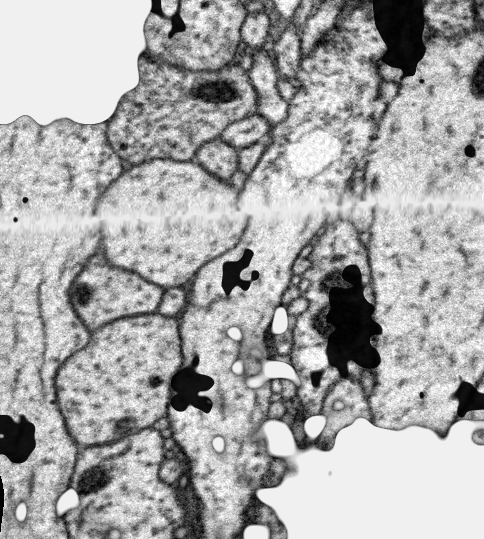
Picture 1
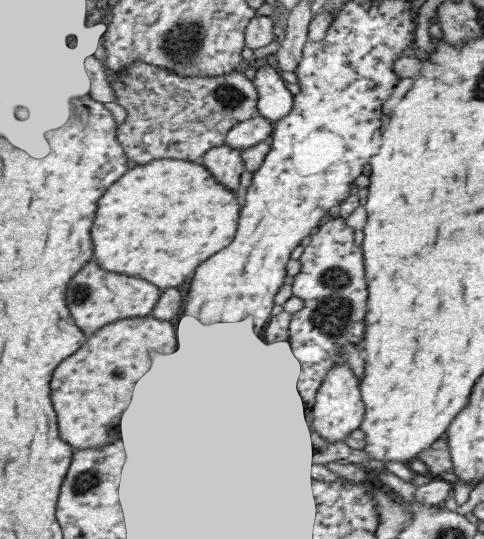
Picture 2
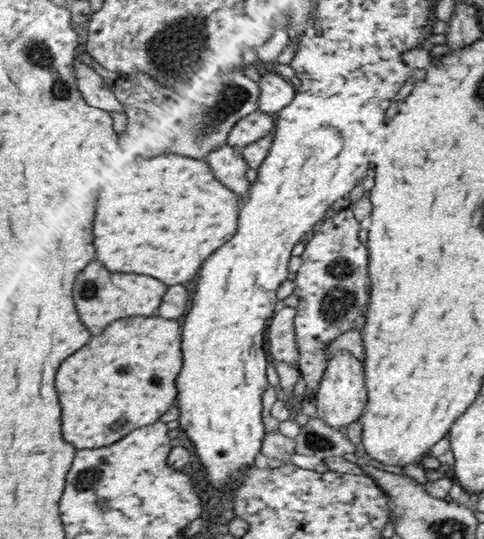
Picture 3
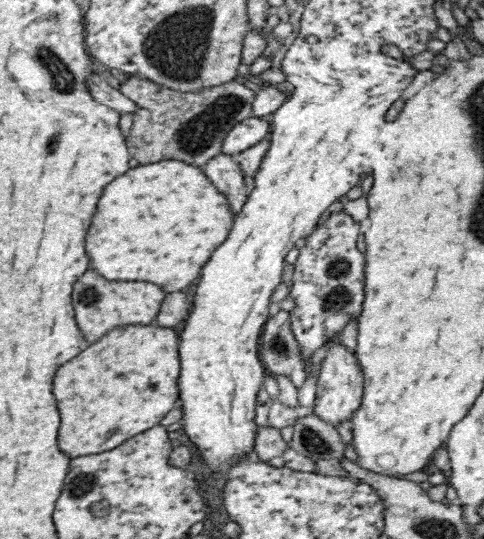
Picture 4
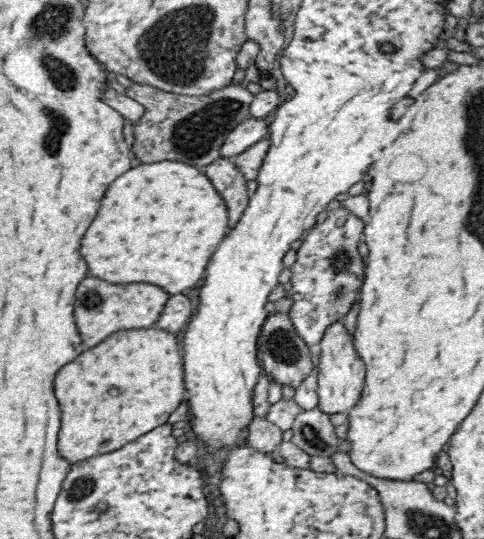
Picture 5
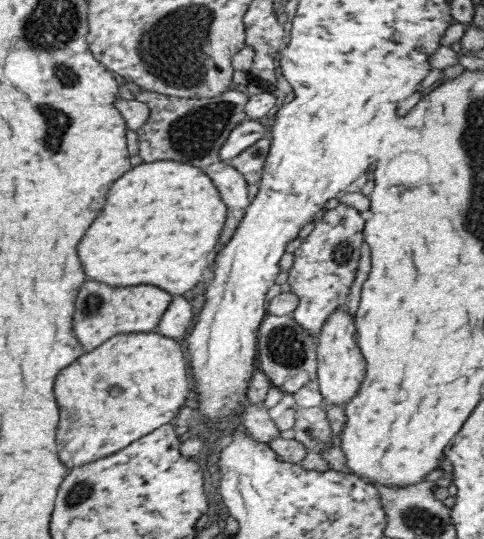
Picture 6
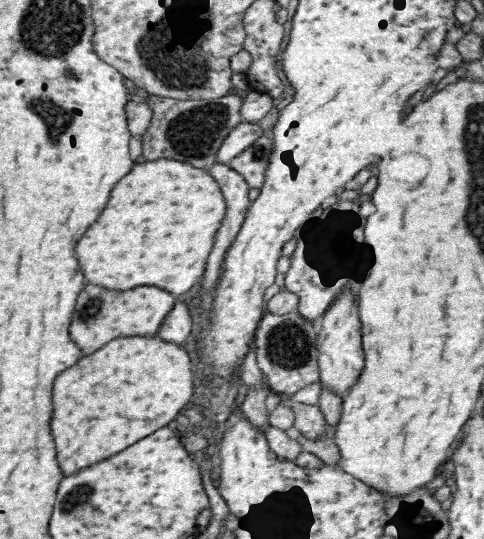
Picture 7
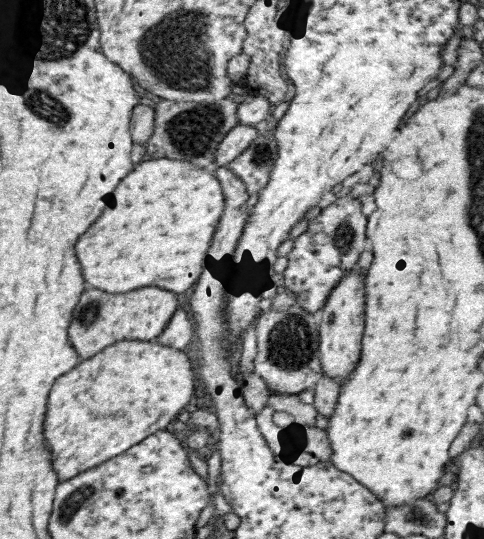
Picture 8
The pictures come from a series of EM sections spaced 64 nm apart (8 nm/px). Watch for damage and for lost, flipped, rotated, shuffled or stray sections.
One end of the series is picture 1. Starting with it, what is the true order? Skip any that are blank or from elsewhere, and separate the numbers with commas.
1, 2, 3, 4, 5, 6, 7, 8

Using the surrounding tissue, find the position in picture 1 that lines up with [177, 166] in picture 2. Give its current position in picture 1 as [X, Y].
[171, 166]

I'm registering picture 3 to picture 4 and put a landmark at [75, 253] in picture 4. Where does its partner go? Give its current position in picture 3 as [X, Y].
[78, 248]

